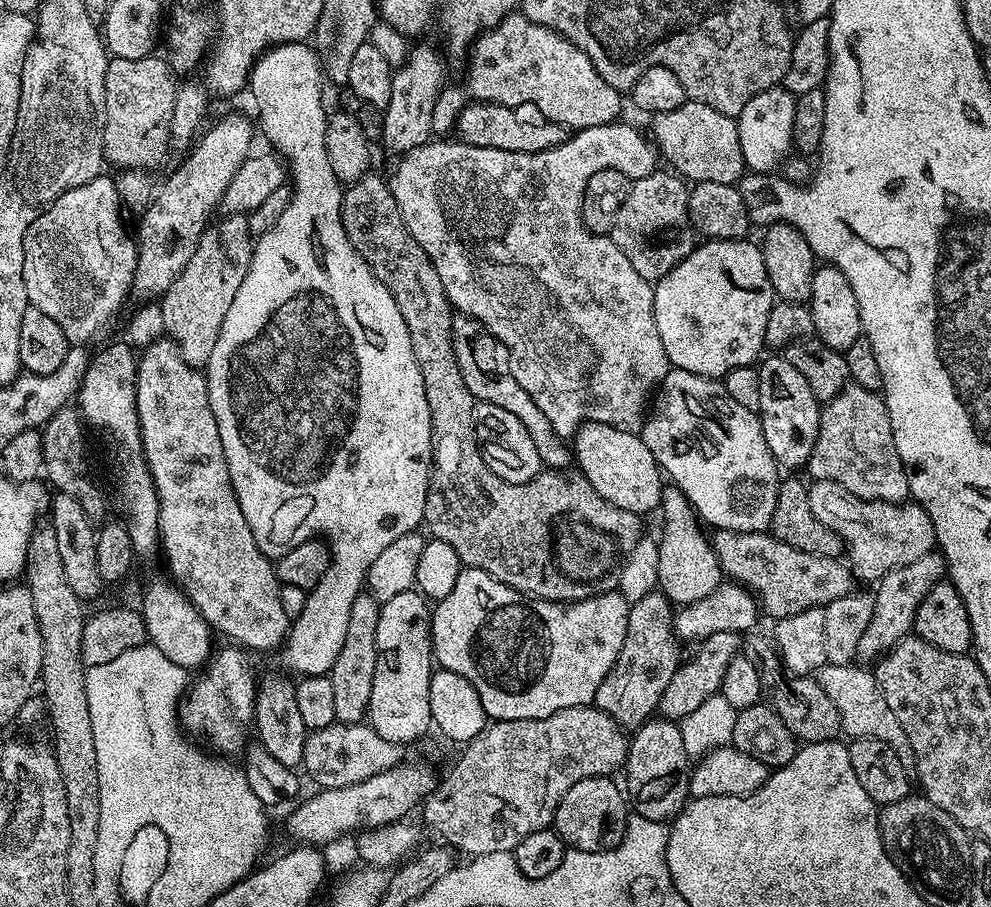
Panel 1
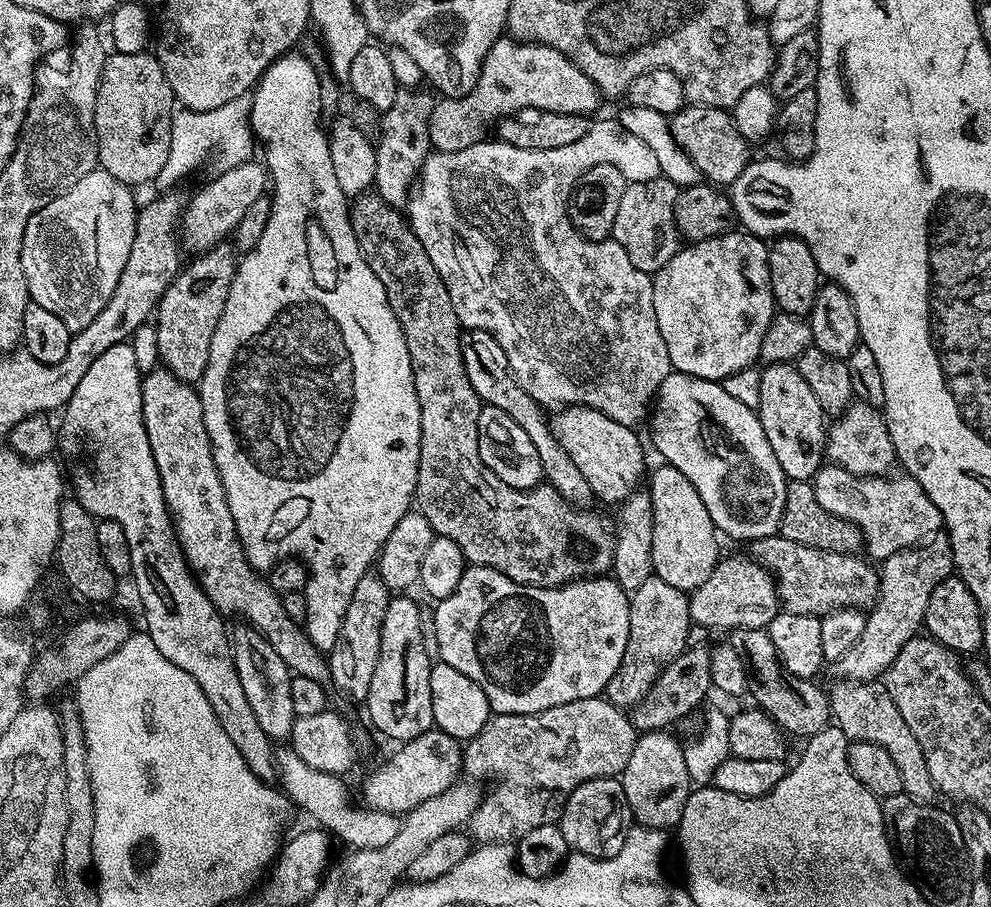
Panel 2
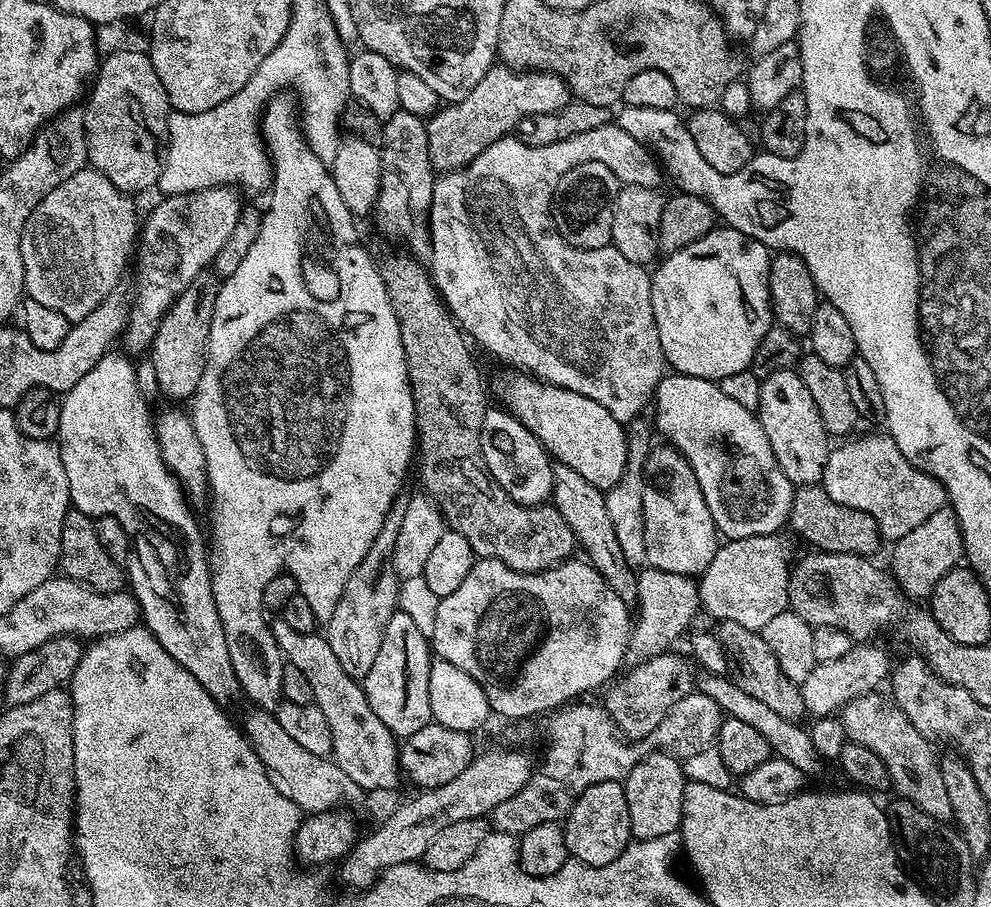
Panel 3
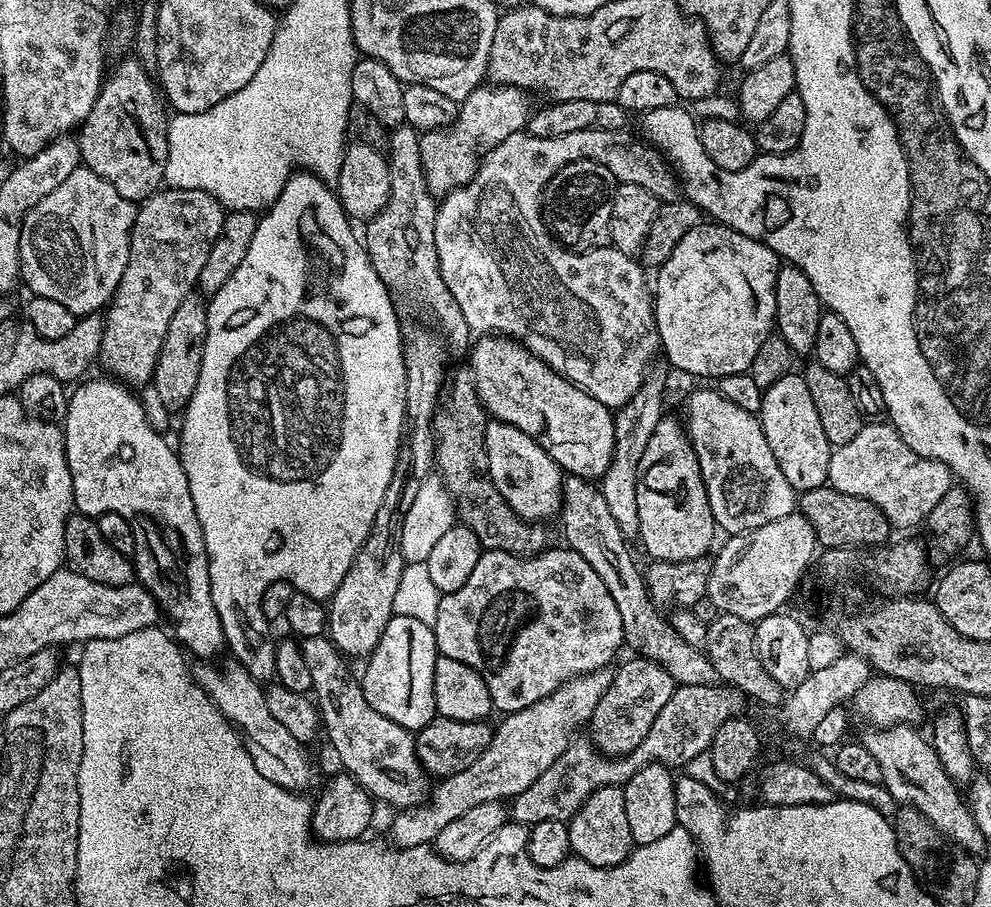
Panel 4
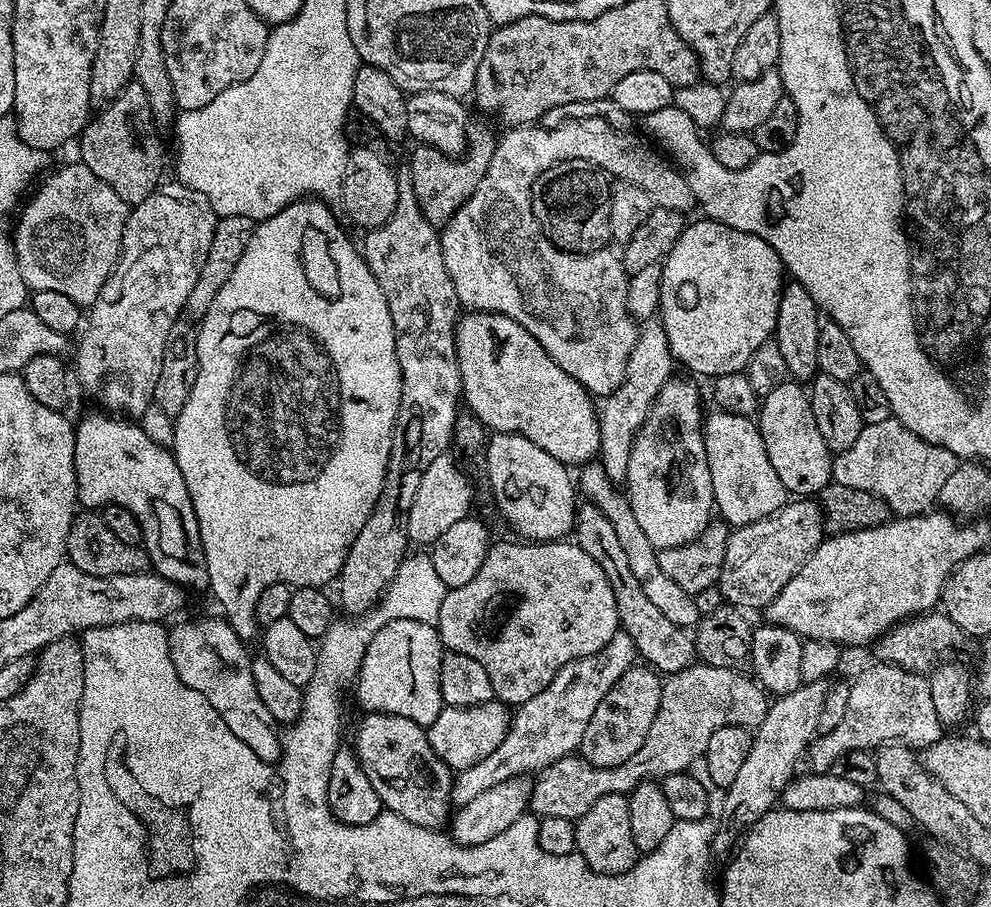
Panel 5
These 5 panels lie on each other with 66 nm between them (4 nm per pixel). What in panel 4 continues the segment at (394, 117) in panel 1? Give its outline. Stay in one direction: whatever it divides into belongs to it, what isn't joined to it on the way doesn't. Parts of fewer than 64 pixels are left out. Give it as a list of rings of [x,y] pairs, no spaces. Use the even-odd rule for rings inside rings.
[[[407,122],[391,129],[386,152],[390,198],[386,198],[386,206],[379,214],[367,221],[362,243],[378,278],[388,288],[397,316],[421,320],[452,340],[464,340],[470,336],[468,323],[462,318],[462,310],[458,310],[458,302],[454,302],[454,294],[450,294],[450,286],[442,282],[438,266],[438,246],[434,246],[438,200],[429,190],[422,170],[420,137],[421,133]]]

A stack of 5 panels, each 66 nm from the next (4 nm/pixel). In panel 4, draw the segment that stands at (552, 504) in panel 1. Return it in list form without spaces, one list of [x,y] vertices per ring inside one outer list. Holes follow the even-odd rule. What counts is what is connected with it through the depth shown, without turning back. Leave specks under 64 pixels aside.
[[[464,366],[451,373],[446,387],[440,394],[440,400],[436,404],[436,413],[432,419],[432,436],[436,439],[435,471],[438,473],[448,492],[452,495],[452,501],[456,503],[456,515],[459,523],[467,528],[478,538],[481,549],[502,550],[513,552],[515,556],[535,554],[549,547],[548,532],[543,523],[522,520],[518,514],[498,494],[498,486],[494,479],[494,468],[488,455],[488,411],[482,406],[482,402],[476,393],[476,383],[472,377],[471,367]]]

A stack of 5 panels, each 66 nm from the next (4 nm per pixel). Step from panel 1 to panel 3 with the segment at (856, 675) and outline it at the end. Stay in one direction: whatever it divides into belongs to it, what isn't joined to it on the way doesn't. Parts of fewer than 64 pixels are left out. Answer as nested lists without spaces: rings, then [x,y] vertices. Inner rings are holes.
[[[879,691],[867,692],[840,709],[838,719],[844,727],[845,737],[851,743],[867,746],[874,750],[874,754],[878,754],[878,758],[882,758],[897,797],[910,801],[918,806],[918,810],[926,810],[930,818],[951,821],[950,800],[943,782],[938,753],[932,749],[933,741],[913,726],[895,700],[880,695]]]

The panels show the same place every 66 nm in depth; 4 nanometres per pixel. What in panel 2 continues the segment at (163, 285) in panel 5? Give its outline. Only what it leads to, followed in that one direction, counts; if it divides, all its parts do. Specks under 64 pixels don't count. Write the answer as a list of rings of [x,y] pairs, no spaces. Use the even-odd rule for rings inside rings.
[[[249,162],[234,168],[225,168],[216,175],[220,176],[214,177],[193,200],[187,201],[186,211],[182,216],[184,240],[196,254],[225,243],[235,233],[238,222],[246,214],[246,210],[254,202],[258,202],[260,196],[265,195],[270,184],[265,165],[260,162]]]

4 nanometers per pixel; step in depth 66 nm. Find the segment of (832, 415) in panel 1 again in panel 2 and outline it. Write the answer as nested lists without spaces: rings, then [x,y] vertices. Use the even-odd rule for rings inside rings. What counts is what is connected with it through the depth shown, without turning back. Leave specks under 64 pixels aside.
[[[859,402],[849,404],[845,412],[827,425],[824,454],[831,463],[858,477],[891,473],[897,463],[894,442],[883,411]]]

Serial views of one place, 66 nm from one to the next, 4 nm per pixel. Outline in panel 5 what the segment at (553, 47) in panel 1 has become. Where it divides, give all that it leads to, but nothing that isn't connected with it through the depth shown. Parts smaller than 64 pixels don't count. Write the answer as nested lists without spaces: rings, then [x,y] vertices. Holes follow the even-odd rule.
[[[473,123],[468,129],[468,147],[457,157],[447,156],[429,144],[420,144],[408,160],[407,175],[412,177],[412,189],[418,198],[418,206],[424,217],[435,226],[443,226],[474,194],[480,179],[490,166],[490,158],[496,149],[497,133],[492,133],[484,124]]]

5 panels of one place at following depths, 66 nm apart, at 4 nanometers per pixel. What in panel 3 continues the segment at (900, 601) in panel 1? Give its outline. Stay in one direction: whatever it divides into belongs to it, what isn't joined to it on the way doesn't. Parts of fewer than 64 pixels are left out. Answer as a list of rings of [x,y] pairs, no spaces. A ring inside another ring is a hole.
[[[945,504],[936,510],[926,522],[922,522],[917,529],[910,530],[910,534],[895,541],[891,548],[890,575],[895,580],[897,587],[913,601],[927,601],[932,595],[934,586],[938,586],[941,578],[949,570],[957,567],[964,556],[962,530],[955,510],[951,508],[951,505]],[[856,642],[853,643],[842,658],[837,658],[835,662],[816,663],[814,670],[810,670],[810,675],[806,677],[806,682],[799,684],[799,690],[804,699],[804,710],[809,717],[828,718],[839,713],[845,704],[849,704],[854,698],[858,698],[867,692],[877,691],[880,683],[889,679],[894,668],[894,660],[888,657],[888,652],[884,648],[879,648],[876,642]]]

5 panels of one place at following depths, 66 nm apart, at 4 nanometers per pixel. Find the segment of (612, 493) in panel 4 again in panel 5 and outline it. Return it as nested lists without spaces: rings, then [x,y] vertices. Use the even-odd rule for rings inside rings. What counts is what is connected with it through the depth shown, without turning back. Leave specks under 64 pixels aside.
[[[652,318],[640,328],[634,350],[630,350],[630,358],[626,362],[624,381],[610,395],[603,397],[600,417],[600,450],[598,462],[603,465],[606,474],[617,482],[627,481],[630,466],[630,450],[640,433],[641,426],[652,409],[652,403],[658,398],[662,386],[673,379],[674,361],[670,342],[666,338],[666,330],[659,319]]]

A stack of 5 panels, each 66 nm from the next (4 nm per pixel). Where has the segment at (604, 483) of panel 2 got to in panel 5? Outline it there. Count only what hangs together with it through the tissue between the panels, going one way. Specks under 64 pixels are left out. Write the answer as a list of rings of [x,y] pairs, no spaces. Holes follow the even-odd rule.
[[[465,311],[456,322],[456,357],[460,371],[462,400],[467,411],[484,423],[485,429],[497,432],[513,432],[522,438],[530,438],[534,446],[542,446],[546,454],[558,458],[566,466],[587,464],[600,450],[600,417],[598,404],[591,392],[584,388],[514,318],[497,312]]]

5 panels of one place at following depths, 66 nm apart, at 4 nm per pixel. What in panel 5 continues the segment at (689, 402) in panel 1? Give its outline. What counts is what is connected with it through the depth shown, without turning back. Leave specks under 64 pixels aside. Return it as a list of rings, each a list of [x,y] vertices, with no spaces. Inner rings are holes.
[[[712,410],[709,416],[707,413],[703,421],[712,498],[715,511],[723,523],[738,529],[774,514],[774,510],[786,503],[790,493],[782,486],[774,466],[770,466],[770,458],[766,454],[757,421],[719,410]]]

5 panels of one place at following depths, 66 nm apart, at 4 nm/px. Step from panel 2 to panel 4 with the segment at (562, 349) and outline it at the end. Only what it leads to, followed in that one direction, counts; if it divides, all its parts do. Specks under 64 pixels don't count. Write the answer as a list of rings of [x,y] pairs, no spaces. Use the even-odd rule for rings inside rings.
[[[587,128],[586,130],[574,130],[573,132],[563,132],[550,138],[538,138],[532,136],[527,130],[510,134],[506,142],[497,146],[489,156],[485,156],[480,162],[480,168],[461,188],[453,188],[447,196],[439,201],[436,210],[436,221],[434,222],[434,246],[438,246],[438,266],[442,270],[442,282],[450,286],[450,294],[454,294],[454,302],[458,302],[458,310],[462,310],[462,318],[466,318],[469,329],[476,334],[499,334],[514,340],[519,340],[528,351],[535,354],[546,366],[550,366],[562,378],[569,380],[574,386],[586,390],[590,398],[598,398],[607,408],[617,409],[630,398],[642,386],[645,376],[650,371],[653,363],[652,355],[657,355],[660,348],[660,335],[656,333],[656,313],[654,311],[654,300],[650,295],[650,284],[644,281],[645,269],[639,259],[622,254],[617,248],[589,248],[587,250],[573,250],[565,248],[555,236],[552,235],[549,227],[544,222],[542,211],[542,201],[544,198],[544,187],[548,185],[548,180],[562,170],[562,166],[573,164],[575,160],[593,160],[606,170],[610,170],[615,179],[622,184],[641,186],[644,190],[649,190],[661,203],[672,203],[679,199],[682,189],[679,179],[670,167],[667,160],[657,149],[649,146],[643,139],[631,136],[631,131],[615,132],[614,130],[602,130],[601,128]]]

